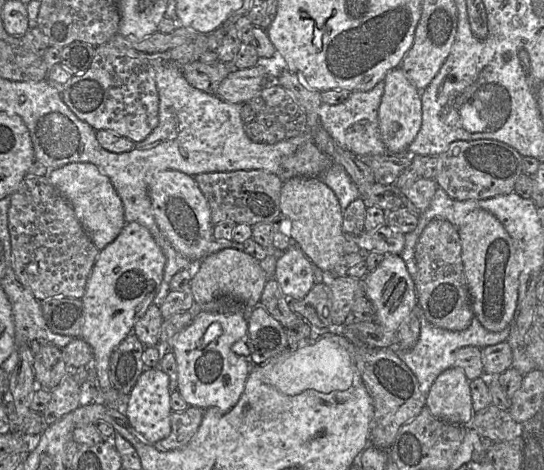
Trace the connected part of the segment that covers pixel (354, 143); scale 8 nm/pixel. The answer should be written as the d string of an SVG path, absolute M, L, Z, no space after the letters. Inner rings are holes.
M383 80L369 91L351 91L343 103L330 105L323 102L319 108L320 120L326 131L340 146L357 156L388 153L378 128L378 111L384 87Z

